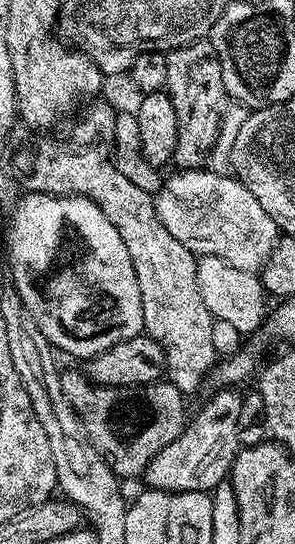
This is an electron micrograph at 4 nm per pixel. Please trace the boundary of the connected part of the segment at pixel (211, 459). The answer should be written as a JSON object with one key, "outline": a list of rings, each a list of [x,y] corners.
{"outline":[[[217,389],[205,403],[205,408],[197,416],[186,422],[185,430],[181,435],[171,441],[171,445],[163,445],[155,457],[147,465],[143,476],[144,486],[155,491],[204,491],[212,492],[220,483],[226,482],[227,476],[233,469],[233,458],[237,455],[239,444],[237,434],[241,428],[241,404],[243,395],[237,389]]]}

